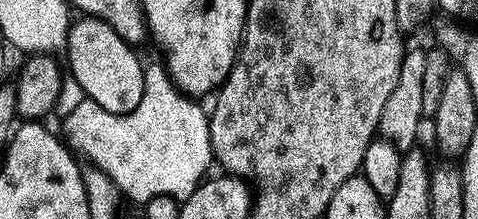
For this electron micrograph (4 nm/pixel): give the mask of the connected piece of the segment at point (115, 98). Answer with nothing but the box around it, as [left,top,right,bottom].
[67,16,144,114]

